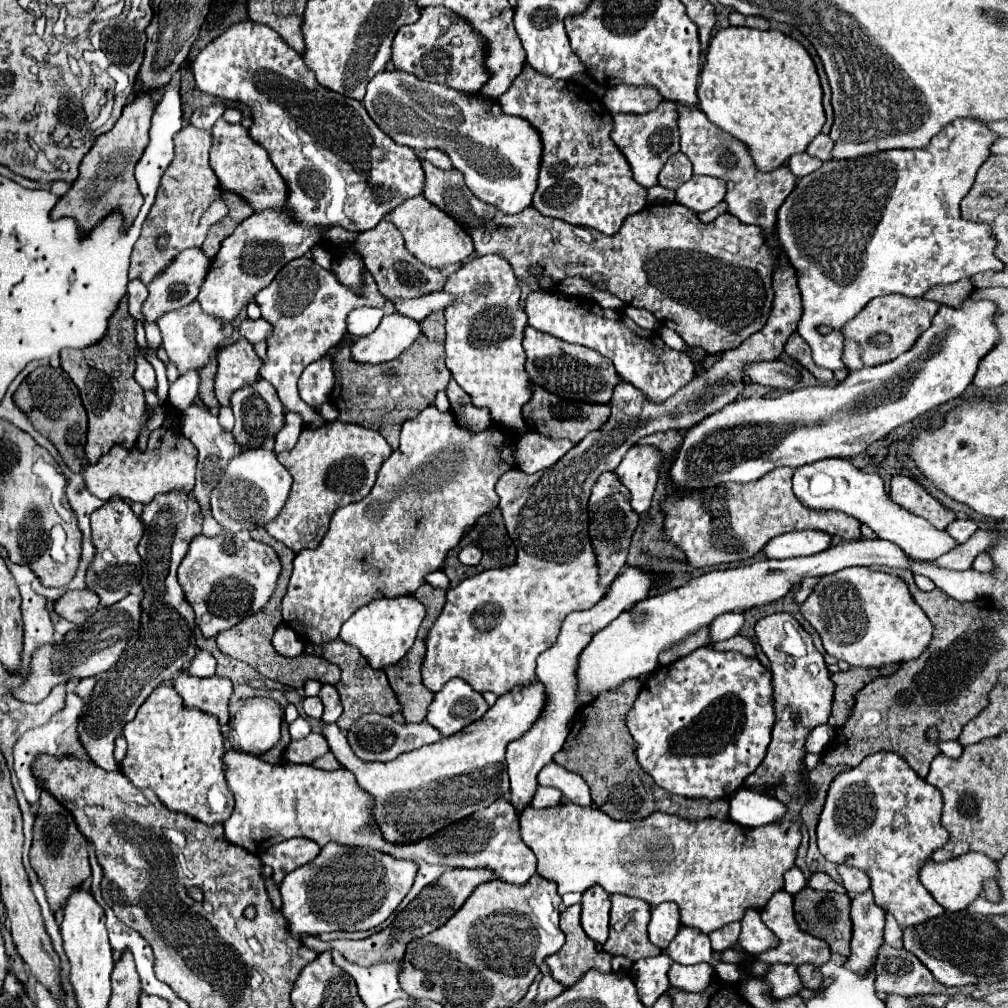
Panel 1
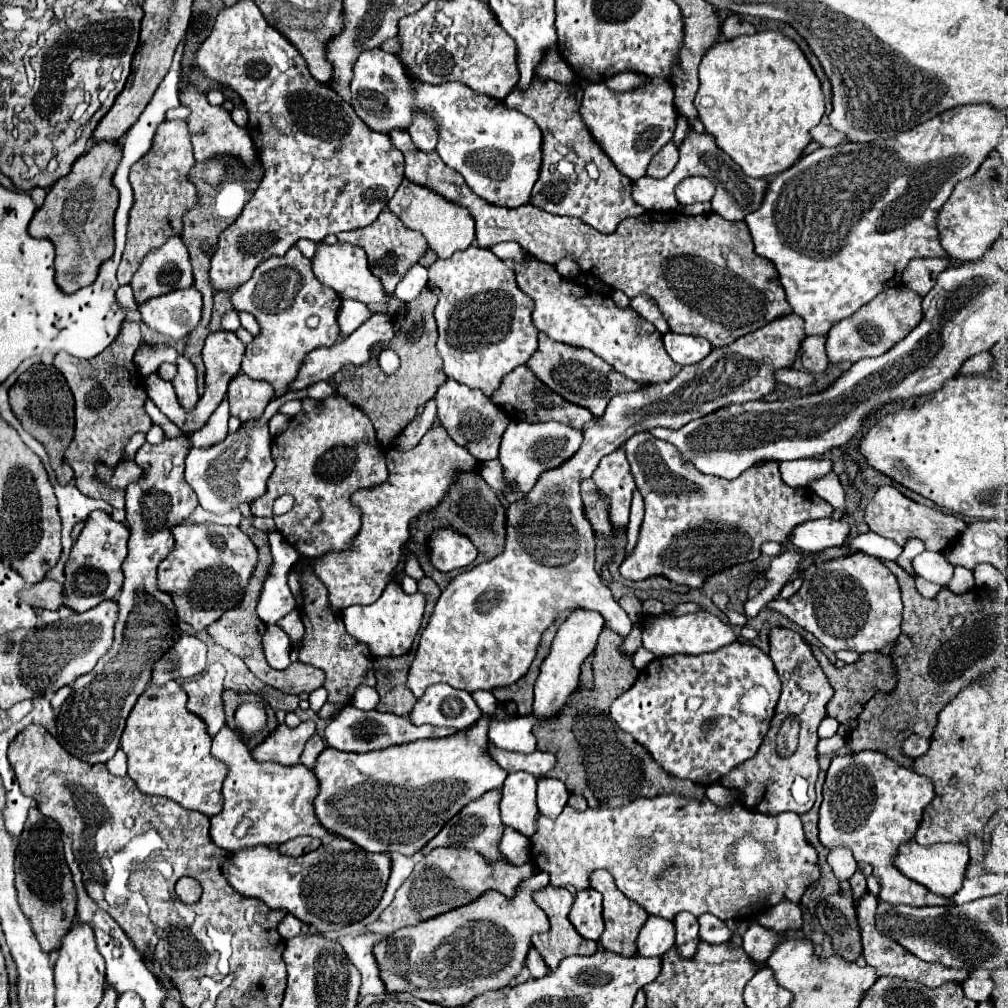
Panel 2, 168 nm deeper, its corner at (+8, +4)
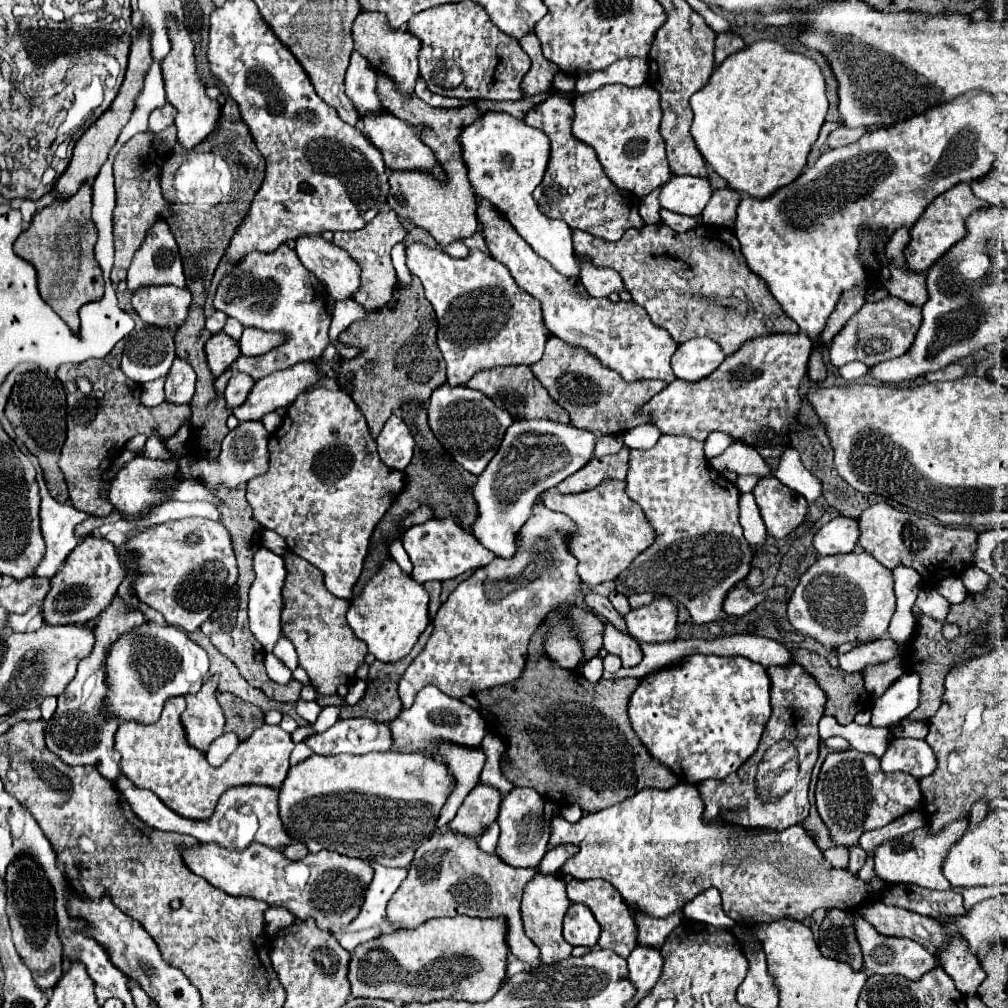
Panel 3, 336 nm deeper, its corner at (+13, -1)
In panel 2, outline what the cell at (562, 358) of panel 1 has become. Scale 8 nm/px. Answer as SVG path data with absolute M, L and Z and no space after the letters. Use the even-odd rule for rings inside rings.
M544 332L538 334L538 350L530 356L526 366L550 390L554 390L562 398L570 400L572 404L580 404L580 406L588 408L594 416L604 414L604 408L614 394L632 392L632 390L642 388L642 384L638 384L634 380L628 380L626 376L616 372L610 364L606 364L602 358L598 358L594 352L584 350L584 348L576 348L576 346L568 346L568 344L562 344L562 342L554 342Z

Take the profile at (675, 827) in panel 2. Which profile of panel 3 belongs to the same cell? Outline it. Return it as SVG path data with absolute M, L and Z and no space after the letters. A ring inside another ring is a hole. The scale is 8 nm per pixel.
M685 781L669 791L643 789L635 797L627 797L627 801L621 801L619 805L583 815L583 819L575 825L565 821L561 815L555 817L551 821L549 849L557 847L559 843L579 845L579 853L567 859L567 863L561 867L561 875L575 879L605 879L621 893L625 901L635 903L641 911L659 919L669 917L677 909L683 909L687 901L709 887L721 891L725 915L745 927L779 921L781 917L803 921L811 917L811 913L819 907L855 911L861 905L883 897L883 893L889 889L889 883L881 879L865 883L859 879L859 875L849 873L849 869L835 869L829 861L825 861L815 841L801 825L789 827L783 833L751 833L749 829L729 823L705 825L703 809L705 805L697 787L687 785Z

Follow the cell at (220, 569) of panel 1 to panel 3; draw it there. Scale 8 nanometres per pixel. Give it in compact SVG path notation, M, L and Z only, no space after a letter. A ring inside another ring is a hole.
M189 517L147 527L133 533L121 547L125 569L137 571L133 581L135 597L157 609L169 625L195 631L209 619L225 591L237 581L235 553L227 529L219 521Z

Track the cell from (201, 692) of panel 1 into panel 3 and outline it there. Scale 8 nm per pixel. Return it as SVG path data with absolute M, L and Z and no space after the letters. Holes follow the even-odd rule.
M211 675L209 679L205 679L203 687L197 693L187 695L187 709L181 715L187 743L203 753L223 733L225 725L223 711L215 697L217 681L219 675Z

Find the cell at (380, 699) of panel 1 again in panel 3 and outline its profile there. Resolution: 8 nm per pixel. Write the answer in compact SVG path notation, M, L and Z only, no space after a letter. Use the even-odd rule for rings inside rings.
M297 553L283 555L287 565L287 581L283 583L283 635L295 645L299 667L309 675L319 695L333 695L341 683L353 683L357 667L367 657L367 645L359 641L347 625L345 613L349 601L337 599L323 585L323 573Z

